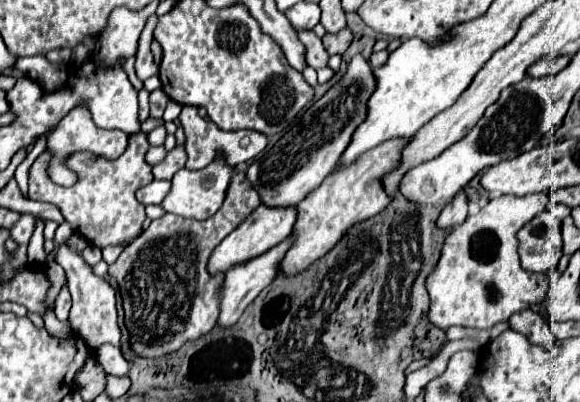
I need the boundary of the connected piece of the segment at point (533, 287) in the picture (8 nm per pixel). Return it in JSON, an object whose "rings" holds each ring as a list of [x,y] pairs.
{"rings":[[[547,193],[523,195],[523,197],[503,195],[499,199],[491,199],[485,207],[481,207],[479,213],[469,215],[461,225],[457,225],[447,235],[443,253],[441,253],[441,261],[437,263],[437,269],[433,269],[427,281],[427,289],[431,295],[429,321],[433,325],[441,329],[447,329],[451,325],[487,329],[499,321],[507,321],[517,311],[539,305],[545,299],[547,285],[541,281],[541,275],[521,269],[521,263],[517,257],[517,237],[515,235],[521,229],[521,225],[525,225],[529,219],[533,219],[537,213],[545,209],[547,201],[549,201]]]}

